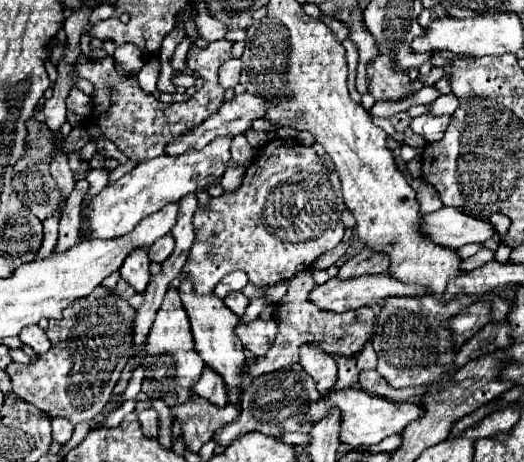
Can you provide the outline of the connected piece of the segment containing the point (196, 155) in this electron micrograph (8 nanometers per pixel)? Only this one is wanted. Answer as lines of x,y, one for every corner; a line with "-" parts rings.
232,135
216,137
204,149
188,149
182,155
160,155
138,163
130,173
120,177
114,185
104,187
88,207
88,227
92,237
114,239
130,233
144,217
160,211
168,203
176,203
180,197
218,181
230,161

